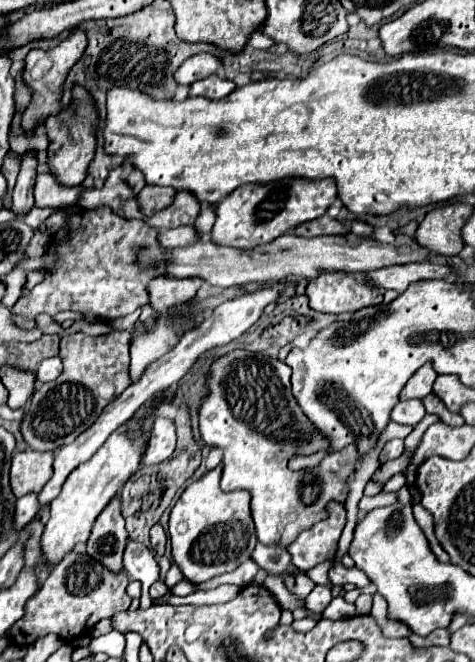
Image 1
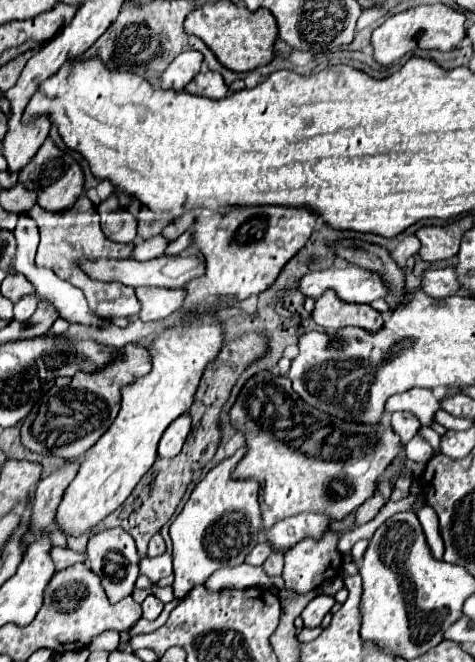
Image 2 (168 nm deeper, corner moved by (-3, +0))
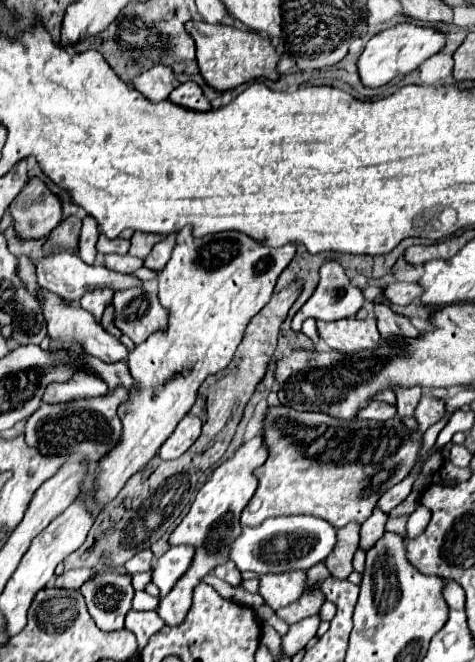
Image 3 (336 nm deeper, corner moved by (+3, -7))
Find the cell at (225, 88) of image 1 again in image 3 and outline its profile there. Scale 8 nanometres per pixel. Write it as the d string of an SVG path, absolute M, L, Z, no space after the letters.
M186 81L186 83L178 85L168 95L168 101L172 101L178 107L190 109L190 111L208 111L210 109L210 103L206 101L202 89L194 81Z

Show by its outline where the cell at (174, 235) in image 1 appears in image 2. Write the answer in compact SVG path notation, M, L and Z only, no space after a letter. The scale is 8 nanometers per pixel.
M158 234L158 236L150 238L150 240L142 240L142 242L136 240L136 248L132 252L132 258L136 258L136 260L152 260L152 258L162 256L166 248L168 248L168 240L162 234Z

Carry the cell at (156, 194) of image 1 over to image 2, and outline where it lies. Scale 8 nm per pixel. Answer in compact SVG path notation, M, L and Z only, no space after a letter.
M140 208L138 212L138 236L140 238L152 238L164 230L166 224L170 224L172 218L168 212L150 212L150 208Z

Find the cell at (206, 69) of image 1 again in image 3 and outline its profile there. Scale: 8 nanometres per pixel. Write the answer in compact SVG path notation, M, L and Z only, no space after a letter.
M160 65L160 67L152 67L152 69L142 71L140 75L136 75L136 79L132 79L130 85L136 91L140 91L146 99L158 103L158 101L168 99L168 93L174 89L172 83L174 83L172 69Z

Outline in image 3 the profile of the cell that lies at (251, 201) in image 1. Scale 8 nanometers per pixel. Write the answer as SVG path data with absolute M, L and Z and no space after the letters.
M184 227L176 235L172 257L158 275L158 297L168 311L168 331L150 335L130 351L128 367L136 383L128 403L118 411L124 425L122 439L100 459L100 471L94 481L94 495L100 505L110 503L128 477L158 453L160 445L194 405L200 383L232 361L250 319L270 301L276 279L292 261L294 251L294 245L270 249L234 231L194 239L190 227Z

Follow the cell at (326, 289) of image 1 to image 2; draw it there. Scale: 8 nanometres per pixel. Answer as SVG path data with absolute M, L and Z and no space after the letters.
M324 292L316 300L312 318L324 328L360 326L370 332L380 330L384 324L384 314L374 310L370 304L346 304L344 300L338 300L334 292Z

